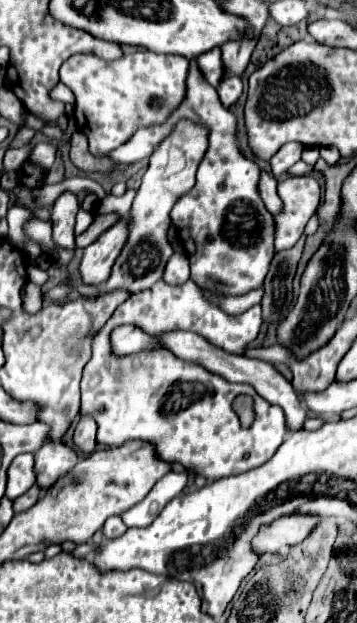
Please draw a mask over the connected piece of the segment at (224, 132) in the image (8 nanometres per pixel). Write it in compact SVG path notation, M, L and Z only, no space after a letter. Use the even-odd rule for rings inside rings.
M190 62L188 76L188 94L180 110L160 126L148 126L136 132L124 146L116 148L112 154L114 162L132 164L142 158L149 158L158 145L172 132L180 119L189 119L208 128L208 150L198 166L196 184L190 192L186 192L172 208L170 218L178 228L178 238L188 252L192 266L192 280L208 290L232 294L246 294L252 288L258 288L272 264L276 254L274 248L274 232L276 224L272 214L266 210L264 202L258 194L260 170L254 160L248 160L240 154L236 142L236 118L230 110L220 104L216 88L206 82L200 82L200 74L196 74L196 62Z

